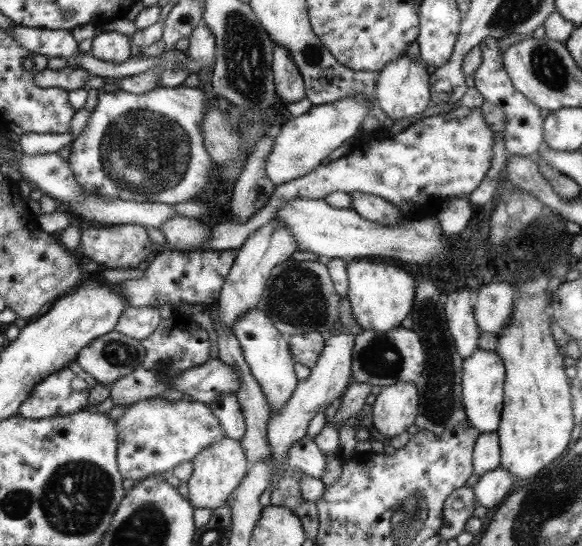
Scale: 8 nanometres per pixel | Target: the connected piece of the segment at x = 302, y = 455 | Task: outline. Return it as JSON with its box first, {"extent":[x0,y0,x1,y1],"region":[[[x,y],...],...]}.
{"extent":[287,436,325,478],"region":[[[304,436],[290,448],[287,464],[301,470],[304,475],[320,478],[325,469],[325,454],[314,439]]]}

